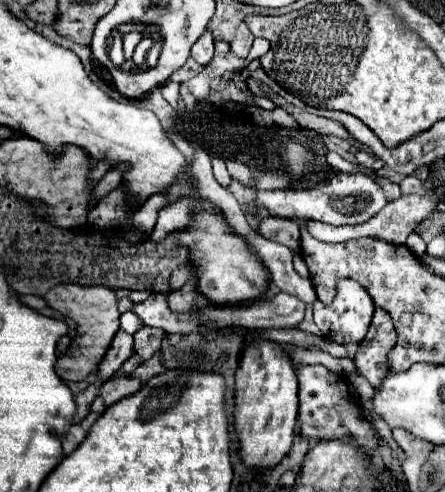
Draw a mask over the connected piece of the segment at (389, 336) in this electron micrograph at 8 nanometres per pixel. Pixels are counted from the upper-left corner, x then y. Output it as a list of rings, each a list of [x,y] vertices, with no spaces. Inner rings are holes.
[[[376,309],[372,325],[368,329],[368,335],[364,341],[360,341],[354,363],[360,375],[364,375],[374,387],[378,387],[388,373],[388,351],[396,343],[396,331],[392,325],[392,319],[384,309]]]

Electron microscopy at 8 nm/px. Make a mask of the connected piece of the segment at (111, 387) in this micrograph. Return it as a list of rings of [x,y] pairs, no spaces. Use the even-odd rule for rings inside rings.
[[[118,375],[112,377],[108,381],[104,381],[98,389],[98,397],[104,401],[106,407],[110,407],[112,403],[120,401],[122,397],[128,397],[132,393],[136,393],[140,389],[140,381],[136,377],[128,377],[128,375]]]

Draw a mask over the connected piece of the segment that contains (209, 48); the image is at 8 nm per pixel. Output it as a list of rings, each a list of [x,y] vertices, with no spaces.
[[[206,31],[202,37],[198,37],[198,41],[192,45],[192,57],[204,67],[214,57],[214,39],[212,39],[210,31]]]

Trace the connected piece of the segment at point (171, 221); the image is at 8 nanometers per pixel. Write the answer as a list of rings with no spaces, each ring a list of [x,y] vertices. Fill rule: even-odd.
[[[182,197],[182,199],[176,199],[174,203],[168,203],[166,207],[158,211],[158,221],[156,221],[150,239],[160,241],[164,239],[166,233],[184,229],[184,225],[192,221],[194,211],[196,211],[196,205],[192,205],[192,197],[188,199]]]

